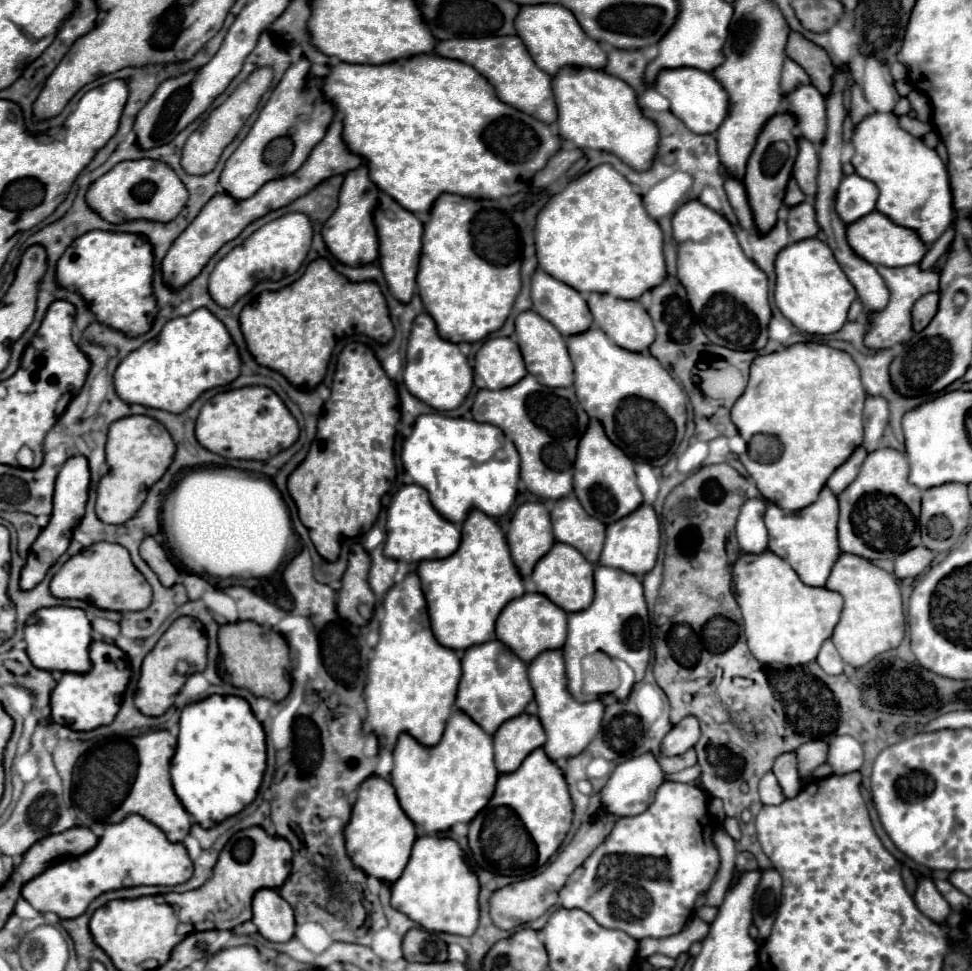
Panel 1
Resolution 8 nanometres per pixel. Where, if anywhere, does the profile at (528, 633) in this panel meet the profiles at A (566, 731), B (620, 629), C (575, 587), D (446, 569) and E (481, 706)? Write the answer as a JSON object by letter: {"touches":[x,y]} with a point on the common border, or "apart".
{"A":{"touches":[544,651]},"B":{"touches":[566,630]},"C":{"touches":[550,600]},"D":{"touches":[502,610]},"E":{"touches":[511,650]}}

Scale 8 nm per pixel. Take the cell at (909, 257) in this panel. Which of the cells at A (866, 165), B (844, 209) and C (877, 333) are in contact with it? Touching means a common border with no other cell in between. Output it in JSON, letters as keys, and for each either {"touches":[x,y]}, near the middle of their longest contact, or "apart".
{"A":{"touches":[903,226]},"B":{"touches":[860,217]},"C":{"touches":[897,266]}}

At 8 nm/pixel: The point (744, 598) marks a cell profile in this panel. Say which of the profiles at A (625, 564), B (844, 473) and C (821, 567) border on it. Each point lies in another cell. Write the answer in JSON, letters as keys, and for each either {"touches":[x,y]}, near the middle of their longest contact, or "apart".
{"A":"apart","B":"apart","C":{"touches":[794,569]}}

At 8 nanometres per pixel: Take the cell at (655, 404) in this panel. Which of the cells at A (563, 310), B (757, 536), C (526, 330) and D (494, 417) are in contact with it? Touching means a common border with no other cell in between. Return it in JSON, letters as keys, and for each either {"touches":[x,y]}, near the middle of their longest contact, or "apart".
{"A":{"touches":[579,333]},"B":"apart","C":{"touches":[571,362]},"D":{"touches":[580,404]}}

